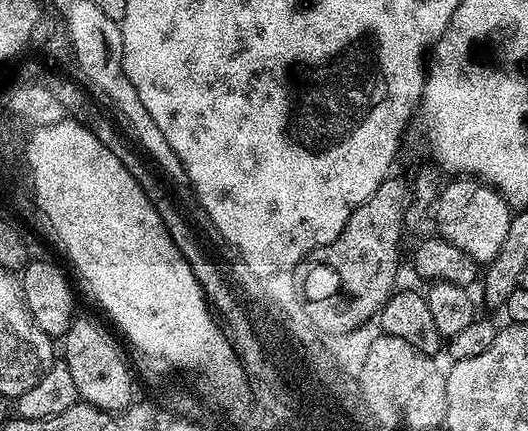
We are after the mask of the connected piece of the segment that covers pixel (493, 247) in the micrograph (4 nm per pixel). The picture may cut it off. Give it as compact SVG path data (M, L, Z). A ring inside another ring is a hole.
M458 176L441 187L438 201L433 205L434 222L438 225L437 237L456 244L460 252L468 252L479 264L490 263L504 248L512 217L512 207L502 199L502 194L493 186L479 182L473 176Z

